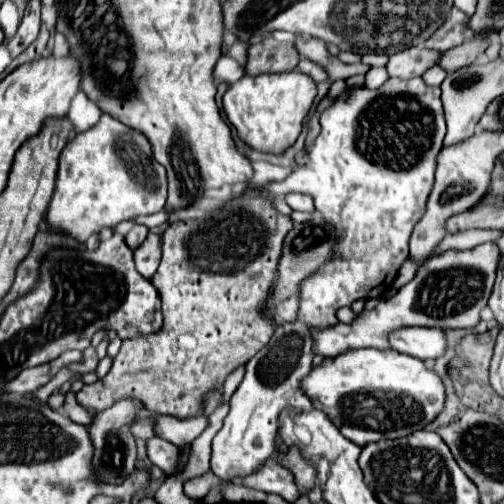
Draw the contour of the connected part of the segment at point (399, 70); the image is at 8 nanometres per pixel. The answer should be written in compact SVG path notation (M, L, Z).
M410 48L406 52L398 52L390 56L388 62L388 74L392 78L410 80L416 76L422 76L426 70L438 64L442 58L440 50L428 50L428 48Z

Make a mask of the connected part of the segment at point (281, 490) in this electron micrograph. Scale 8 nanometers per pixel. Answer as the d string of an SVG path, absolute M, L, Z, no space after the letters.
M272 458L266 460L262 464L262 468L258 468L256 472L248 474L242 480L244 486L254 488L254 490L262 490L262 492L270 492L270 494L278 494L282 496L286 502L294 502L300 496L300 490L294 484L294 476L290 470L282 468L278 462L274 462Z

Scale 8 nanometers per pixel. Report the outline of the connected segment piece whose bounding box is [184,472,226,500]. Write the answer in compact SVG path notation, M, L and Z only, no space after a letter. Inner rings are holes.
M206 472L204 476L198 476L198 478L192 478L190 482L184 484L184 493L194 500L204 500L204 496L208 494L208 490L216 484L226 484L222 482L220 478L216 478L212 472Z

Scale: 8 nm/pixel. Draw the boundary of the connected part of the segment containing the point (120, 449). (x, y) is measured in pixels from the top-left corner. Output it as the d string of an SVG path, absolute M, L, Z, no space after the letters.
M132 398L116 400L110 408L96 414L92 426L88 426L90 438L94 440L94 468L98 472L100 482L108 484L120 484L124 480L124 474L134 472L136 468L136 444L134 436L130 432L130 426L136 422L138 410L144 408L142 402L136 402Z

